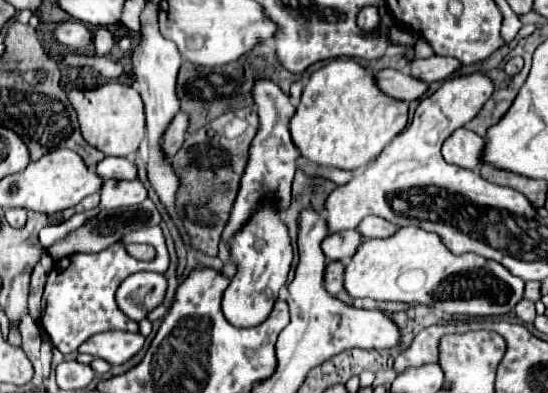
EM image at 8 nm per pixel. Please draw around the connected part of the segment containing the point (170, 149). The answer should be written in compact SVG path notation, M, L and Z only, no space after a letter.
M178 113L174 117L174 121L166 127L166 133L162 135L162 151L166 153L166 157L172 157L182 147L186 127L188 127L188 115L186 113Z

